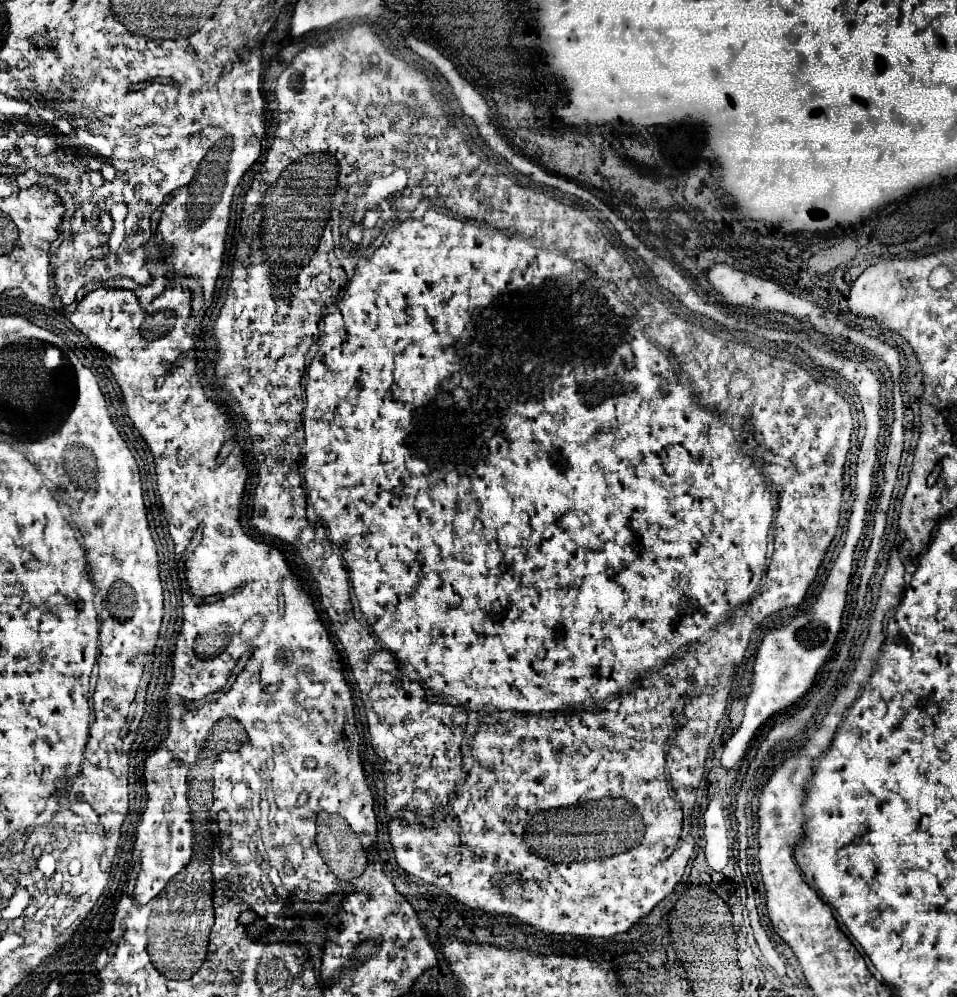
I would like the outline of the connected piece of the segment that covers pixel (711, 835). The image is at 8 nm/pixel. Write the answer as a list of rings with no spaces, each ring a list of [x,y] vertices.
[[[714,798],[704,812],[704,842],[706,842],[704,854],[708,866],[720,872],[730,860],[730,850],[734,840],[728,828],[726,808],[718,798]]]

